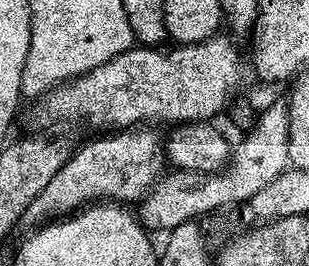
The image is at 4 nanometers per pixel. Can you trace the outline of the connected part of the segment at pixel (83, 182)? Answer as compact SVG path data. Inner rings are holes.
M135 126L113 134L102 134L99 140L90 140L82 149L52 174L52 182L32 198L28 210L24 210L21 227L34 230L55 218L66 218L95 203L141 201L144 193L153 188L163 175L164 140L150 126Z

